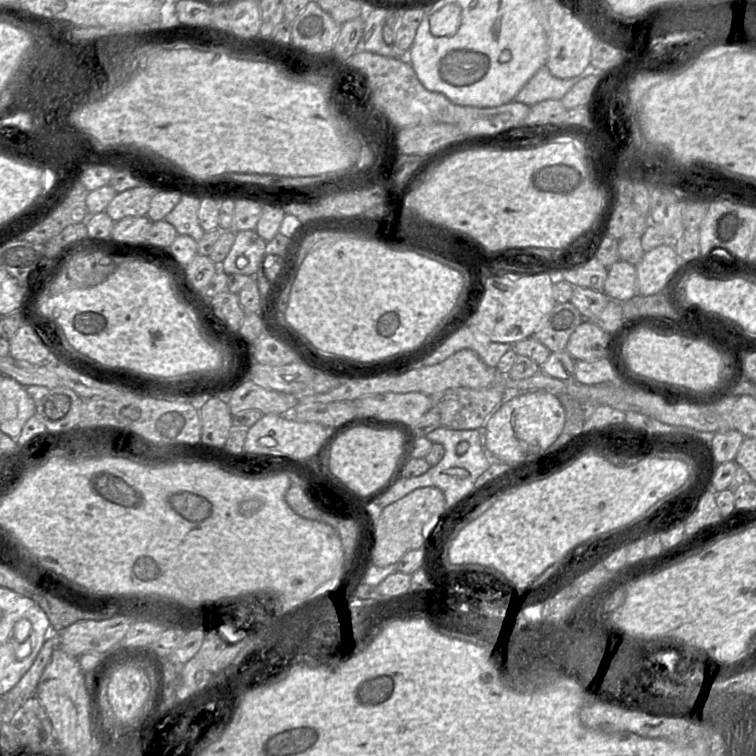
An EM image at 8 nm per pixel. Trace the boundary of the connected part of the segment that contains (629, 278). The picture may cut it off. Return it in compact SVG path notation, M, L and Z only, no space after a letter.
M623 260L608 269L603 292L611 300L625 302L636 294L636 268Z

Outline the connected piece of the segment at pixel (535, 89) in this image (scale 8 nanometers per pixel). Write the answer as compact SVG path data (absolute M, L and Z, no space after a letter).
M590 58L590 66L586 68L581 74L568 78L568 79L560 79L551 74L548 67L543 65L538 69L538 71L533 75L533 77L523 86L523 88L519 91L519 93L514 97L513 101L518 103L523 103L529 107L535 105L538 102L544 100L561 100L563 96L581 79L591 75L592 73L600 73L595 72L591 68L591 58Z

